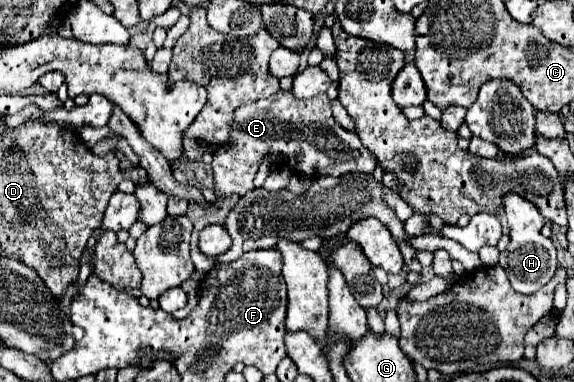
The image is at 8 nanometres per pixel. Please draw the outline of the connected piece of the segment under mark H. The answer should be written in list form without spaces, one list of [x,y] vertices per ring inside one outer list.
[[[506,194],[504,210],[506,210],[508,224],[510,224],[510,244],[504,252],[500,252],[500,266],[506,270],[508,280],[516,292],[532,294],[532,292],[540,290],[544,284],[548,284],[550,278],[554,276],[554,272],[558,268],[556,246],[552,244],[552,240],[548,240],[540,234],[546,220],[540,216],[540,212],[536,210],[536,206],[532,202],[520,198],[518,194]]]

